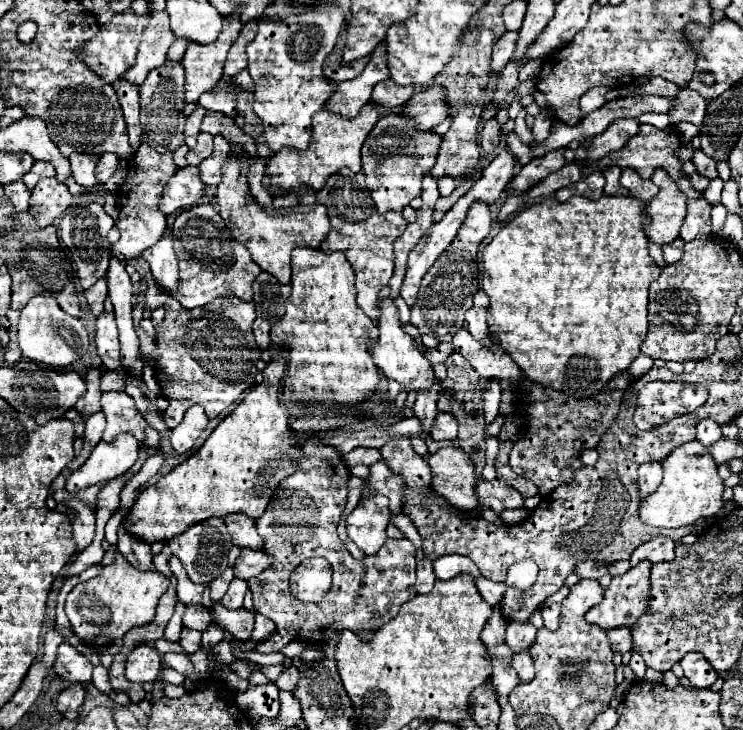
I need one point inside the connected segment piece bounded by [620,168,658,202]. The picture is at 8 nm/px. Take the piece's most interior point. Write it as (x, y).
(644, 190)

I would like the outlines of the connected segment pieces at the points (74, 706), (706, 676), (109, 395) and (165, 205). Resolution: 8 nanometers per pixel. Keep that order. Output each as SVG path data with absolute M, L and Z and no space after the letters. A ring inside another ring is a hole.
M74 684L70 688L66 688L60 698L58 698L58 708L66 708L66 710L78 710L84 704L86 698L86 690L80 684Z
M688 652L688 656L680 660L680 666L684 670L684 676L696 688L710 688L718 678L716 670L710 666L710 662L704 656L700 656L700 652Z
M108 390L102 392L102 412L106 414L106 428L104 428L104 440L112 440L116 432L132 432L138 436L138 432L146 430L146 420L140 414L140 410L134 404L134 398L128 396L122 390Z
M196 166L180 168L164 188L164 196L160 200L160 210L164 214L176 214L180 210L196 206L204 196L204 182L200 180L200 172Z

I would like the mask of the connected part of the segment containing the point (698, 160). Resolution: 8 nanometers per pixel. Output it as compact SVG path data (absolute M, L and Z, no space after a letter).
M696 150L696 152L694 152L694 156L692 156L692 162L694 162L694 166L696 166L698 174L702 174L702 176L706 176L706 178L710 178L710 180L718 176L718 170L716 170L714 160L712 160L710 156L704 156L704 152Z

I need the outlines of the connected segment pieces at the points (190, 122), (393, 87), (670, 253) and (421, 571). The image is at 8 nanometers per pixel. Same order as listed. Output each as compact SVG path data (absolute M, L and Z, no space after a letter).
M198 106L188 118L186 118L186 130L184 130L184 134L186 134L186 144L188 144L188 148L194 148L196 146L196 136L200 134L200 124L202 124L202 118L206 116L206 108L202 108L202 106Z
M384 80L384 82L378 82L374 86L374 92L372 92L372 100L376 104L382 104L386 108L400 108L404 104L404 100L410 100L414 94L414 86L398 86L394 80Z
M678 236L672 244L662 246L666 264L674 264L674 262L678 262L678 260L680 260L680 256L682 256L682 248L684 248L684 240L680 240L680 236Z
M424 558L424 560L420 560L416 564L416 578L418 578L416 580L416 590L420 594L428 594L432 590L432 586L434 586L434 580L436 580L436 574L432 570L432 560Z

